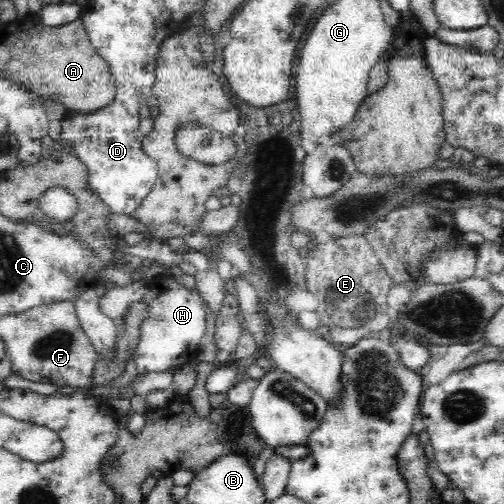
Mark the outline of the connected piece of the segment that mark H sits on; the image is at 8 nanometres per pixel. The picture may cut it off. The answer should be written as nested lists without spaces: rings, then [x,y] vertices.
[[[167,270],[164,275],[156,275],[146,280],[147,294],[140,302],[146,302],[148,310],[140,321],[140,336],[133,352],[136,368],[140,373],[176,370],[194,361],[202,338],[206,334],[206,308],[196,289],[186,288],[176,278],[175,270]]]

